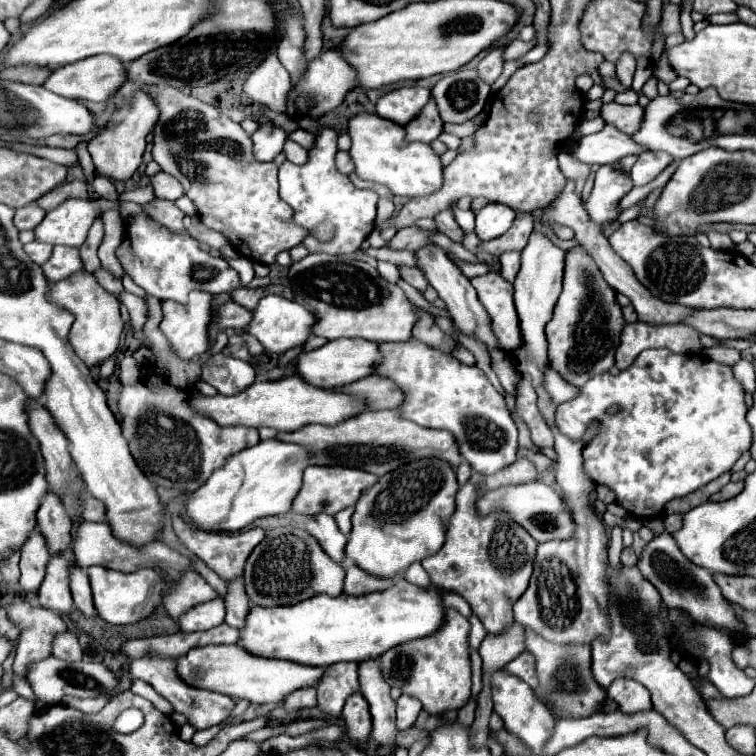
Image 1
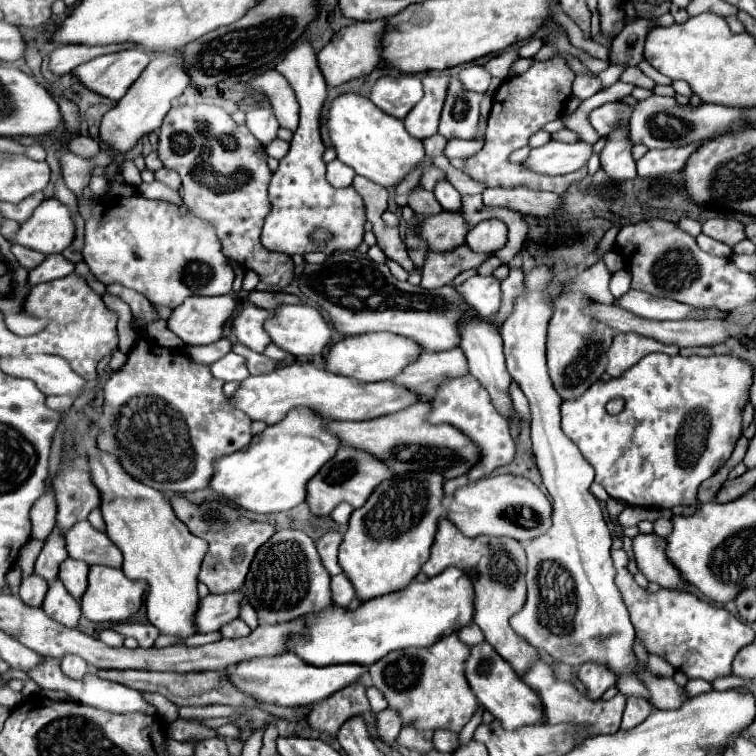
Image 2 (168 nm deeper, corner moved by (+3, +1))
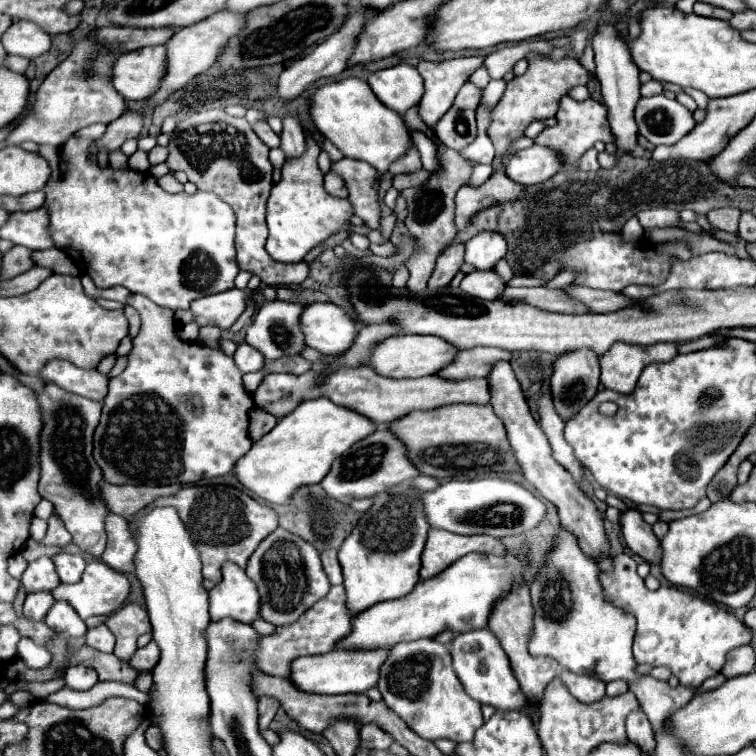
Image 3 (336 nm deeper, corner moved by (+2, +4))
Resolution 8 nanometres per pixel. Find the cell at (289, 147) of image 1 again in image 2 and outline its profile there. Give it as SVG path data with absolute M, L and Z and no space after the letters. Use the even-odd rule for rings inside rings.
M273 139L267 147L265 147L265 153L269 157L275 157L275 159L283 159L289 151L289 143L287 141L281 141L281 139Z

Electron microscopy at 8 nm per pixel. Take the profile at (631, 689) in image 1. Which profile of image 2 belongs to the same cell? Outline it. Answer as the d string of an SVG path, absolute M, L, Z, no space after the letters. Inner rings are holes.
M629 697L627 699L627 707L625 707L625 713L623 713L623 723L621 723L621 729L629 731L633 727L637 727L639 723L643 723L647 719L647 715L651 715L651 705L639 697Z

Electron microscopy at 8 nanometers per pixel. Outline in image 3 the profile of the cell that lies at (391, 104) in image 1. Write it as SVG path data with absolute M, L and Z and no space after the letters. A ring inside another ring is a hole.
M408 64L378 70L368 76L368 84L380 102L400 116L404 116L408 108L416 106L424 92L422 76L414 66Z

